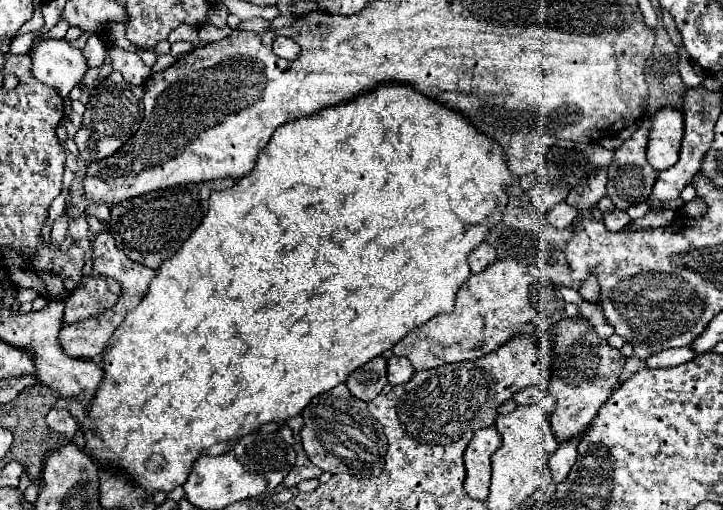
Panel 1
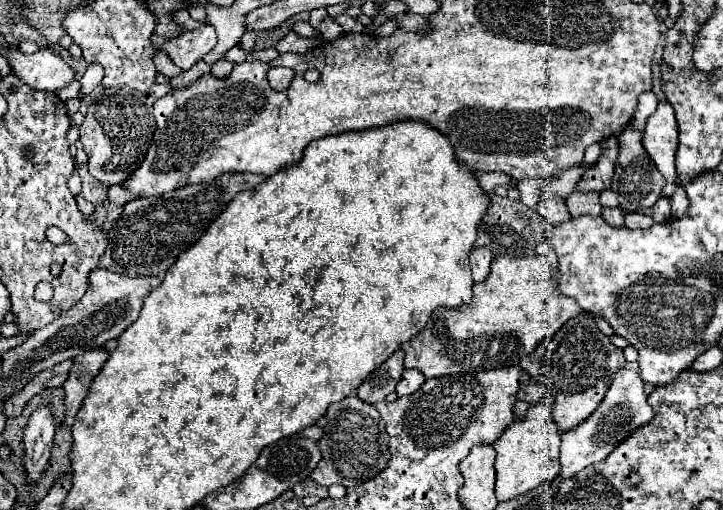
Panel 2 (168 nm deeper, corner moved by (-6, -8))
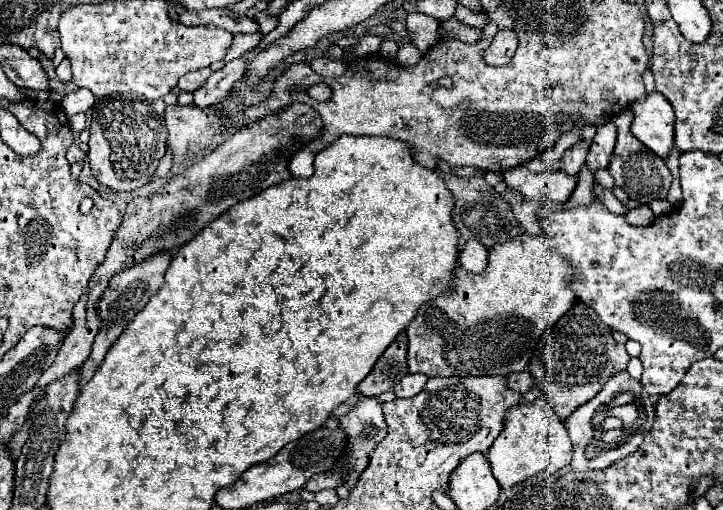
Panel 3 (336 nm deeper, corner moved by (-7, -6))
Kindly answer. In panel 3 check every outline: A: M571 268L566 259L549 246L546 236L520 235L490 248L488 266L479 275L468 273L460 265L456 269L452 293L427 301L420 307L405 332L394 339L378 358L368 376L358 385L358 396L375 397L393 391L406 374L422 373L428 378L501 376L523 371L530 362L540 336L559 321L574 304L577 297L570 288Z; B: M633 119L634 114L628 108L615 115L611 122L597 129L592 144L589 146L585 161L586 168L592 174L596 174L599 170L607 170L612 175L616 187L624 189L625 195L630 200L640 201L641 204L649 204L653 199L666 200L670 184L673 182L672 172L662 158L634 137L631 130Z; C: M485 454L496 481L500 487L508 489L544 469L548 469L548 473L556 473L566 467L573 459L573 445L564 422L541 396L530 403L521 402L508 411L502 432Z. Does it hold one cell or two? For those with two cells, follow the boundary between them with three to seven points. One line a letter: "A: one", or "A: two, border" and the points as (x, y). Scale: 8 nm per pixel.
A: two, border (405, 332), (406, 363), (409, 373)
B: two, border (610, 122), (616, 127), (616, 140), (607, 170)
C: one

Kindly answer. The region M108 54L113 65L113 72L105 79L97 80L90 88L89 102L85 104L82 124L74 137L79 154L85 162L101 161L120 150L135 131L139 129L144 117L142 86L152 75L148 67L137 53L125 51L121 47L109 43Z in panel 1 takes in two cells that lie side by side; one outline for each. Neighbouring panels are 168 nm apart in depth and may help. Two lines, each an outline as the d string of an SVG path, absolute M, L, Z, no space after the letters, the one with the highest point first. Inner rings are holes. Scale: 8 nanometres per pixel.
M109 43L108 54L110 54L114 71L121 72L126 83L132 86L143 86L152 75L152 68L141 61L137 53L125 51Z
M114 71L105 79L97 80L90 90L89 102L85 104L82 124L74 137L79 154L85 162L101 161L120 150L135 131L139 129L144 117L142 86L126 83L121 72Z

